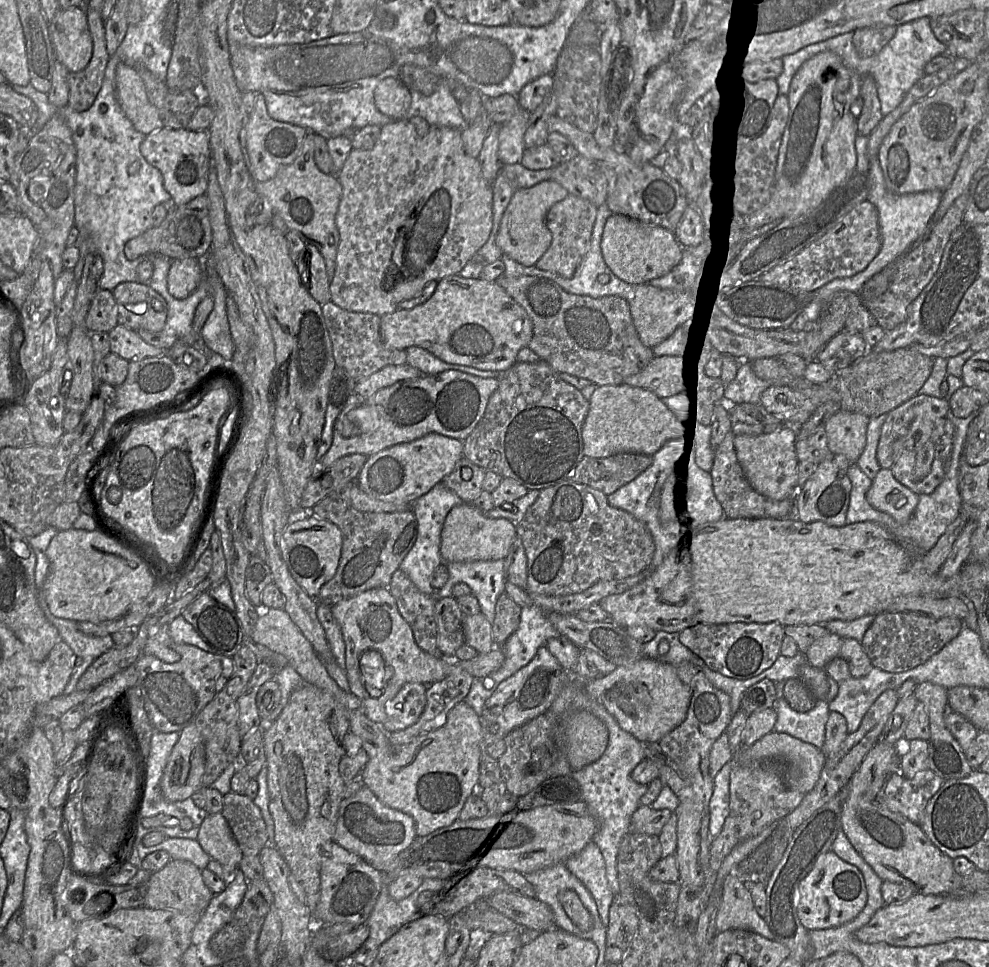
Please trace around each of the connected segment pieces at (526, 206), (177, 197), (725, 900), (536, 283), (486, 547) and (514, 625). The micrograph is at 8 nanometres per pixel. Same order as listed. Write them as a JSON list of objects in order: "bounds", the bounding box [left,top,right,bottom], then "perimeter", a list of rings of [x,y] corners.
[{"bounds":[496,179,568,266],"perimeter":[[[550,179],[530,188],[517,190],[503,214],[496,235],[496,243],[502,253],[523,266],[536,266],[552,240],[552,234],[546,225],[547,213],[554,204],[562,201],[568,195],[566,188]]]},{"bounds":[140,127,211,206],"perimeter":[[[162,127],[145,136],[140,151],[149,164],[163,176],[163,185],[176,206],[181,206],[206,193],[211,167],[209,131],[191,131]]]},{"bounds":[716,874,775,940],"perimeter":[[[736,874],[725,878],[716,927],[718,932],[743,929],[770,940],[775,939],[767,922],[758,914],[750,892]]]},{"bounds":[495,275,654,386],"perimeter":[[[502,275],[495,282],[525,309],[532,321],[533,334],[527,347],[558,373],[585,378],[597,386],[619,385],[626,377],[640,372],[654,356],[651,348],[640,341],[628,302],[620,296],[593,298],[571,294],[554,281],[539,276],[507,277]]]},{"bounds":[440,503,517,563],"perimeter":[[[472,503],[454,506],[448,513],[441,534],[440,553],[444,563],[504,559],[517,537],[516,525],[504,518],[487,517]]]},{"bounds":[492,593,522,645],"perimeter":[[[506,593],[501,594],[496,602],[495,617],[492,625],[492,638],[495,645],[503,645],[516,631],[520,622],[522,608]]]}]

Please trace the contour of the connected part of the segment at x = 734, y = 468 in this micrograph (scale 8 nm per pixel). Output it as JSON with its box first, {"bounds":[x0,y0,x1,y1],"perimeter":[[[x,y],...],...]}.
{"bounds":[711,430,794,518],"perimeter":[[[731,430],[717,447],[711,468],[713,490],[716,498],[723,507],[725,517],[735,518],[774,518],[793,517],[794,497],[783,500],[771,500],[753,489],[739,463],[735,450],[736,435]]]}

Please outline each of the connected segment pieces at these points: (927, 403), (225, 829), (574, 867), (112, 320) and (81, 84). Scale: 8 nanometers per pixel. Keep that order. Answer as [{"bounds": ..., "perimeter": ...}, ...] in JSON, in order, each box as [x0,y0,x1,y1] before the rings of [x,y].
[{"bounds":[876,394,949,480],"perimeter":[[[917,394],[898,407],[887,413],[887,418],[882,425],[876,458],[881,468],[891,469],[893,463],[902,450],[914,450],[915,468],[914,477],[921,480],[926,477],[934,460],[934,445],[931,435],[937,419],[945,417],[949,412],[949,404],[945,398]]]},{"bounds":[196,787,242,870],"perimeter":[[[210,787],[200,788],[199,791],[204,795],[203,809],[208,815],[199,827],[196,840],[211,859],[218,861],[228,870],[235,870],[242,858],[242,852],[221,813],[223,795]]]},{"bounds":[565,841,616,928],"perimeter":[[[593,841],[565,863],[570,872],[593,896],[601,921],[606,928],[609,923],[609,909],[616,894],[608,883],[606,864],[600,848]]]},{"bounds":[85,290,117,333],"perimeter":[[[97,290],[85,320],[85,328],[90,333],[109,333],[117,325],[117,305],[112,291]]]},{"bounds":[68,10,110,112],"perimeter":[[[88,10],[87,19],[93,40],[91,60],[83,70],[68,73],[68,105],[76,112],[86,111],[93,105],[110,58],[106,47],[105,20],[102,20],[100,12],[96,10]]]}]

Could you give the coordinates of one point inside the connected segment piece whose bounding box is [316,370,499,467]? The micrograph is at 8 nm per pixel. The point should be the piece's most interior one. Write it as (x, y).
(451, 403)

